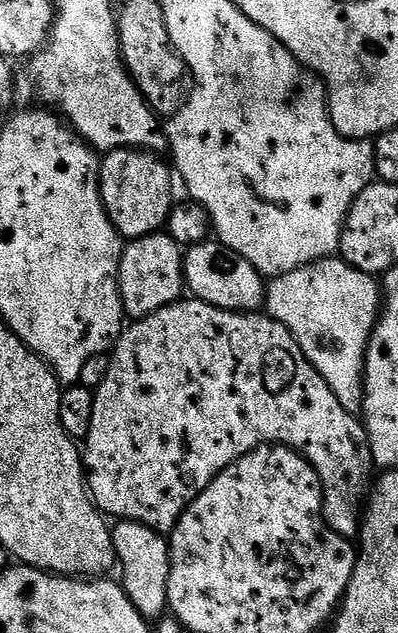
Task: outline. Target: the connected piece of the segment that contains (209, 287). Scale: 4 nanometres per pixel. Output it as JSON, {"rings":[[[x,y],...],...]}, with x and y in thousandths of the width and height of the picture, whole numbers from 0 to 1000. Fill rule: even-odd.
{"rings":[[[530,378],[510,387],[480,387],[465,395],[467,457],[495,474],[523,479],[545,488],[568,488],[578,494],[633,494],[661,487],[668,474],[671,445],[656,431],[623,415],[593,397],[563,390]]]}

